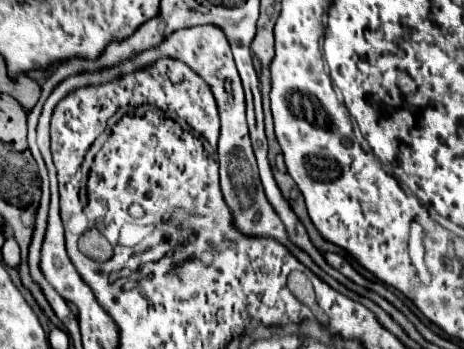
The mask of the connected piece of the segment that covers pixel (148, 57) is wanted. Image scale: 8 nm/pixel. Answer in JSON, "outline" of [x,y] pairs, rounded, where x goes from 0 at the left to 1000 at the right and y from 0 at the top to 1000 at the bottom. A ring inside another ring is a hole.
{"outline":[[[431,72],[431,77],[405,77],[405,83],[384,83],[375,95],[366,95],[345,129],[315,140],[306,152],[297,152],[297,163],[267,175],[263,186],[246,186],[246,192],[228,192],[216,198],[216,209],[224,203],[259,203],[259,209],[280,209],[289,198],[315,192],[323,175],[336,175],[341,163],[375,163],[397,175],[401,186],[409,186],[457,255],[470,312],[474,312],[474,347],[478,347],[478,370],[474,370],[474,404],[470,404],[470,473],[474,473],[474,536],[478,536],[478,559],[483,576],[500,610],[504,628],[504,650],[513,668],[530,673],[530,679],[569,679],[569,685],[595,685],[599,696],[616,702],[616,713],[625,725],[634,725],[634,736],[642,748],[651,748],[651,759],[659,759],[677,788],[698,794],[698,777],[677,765],[677,748],[651,725],[651,713],[642,713],[638,702],[625,702],[625,685],[616,679],[616,656],[603,633],[603,622],[591,610],[586,587],[578,582],[560,507],[556,507],[556,479],[552,479],[552,450],[543,438],[543,415],[539,415],[539,387],[534,387],[534,358],[530,358],[530,295],[526,295],[526,261],[522,261],[522,238],[500,169],[500,146],[496,129],[487,117],[487,100],[478,95],[478,83],[461,77],[461,72]]]}

